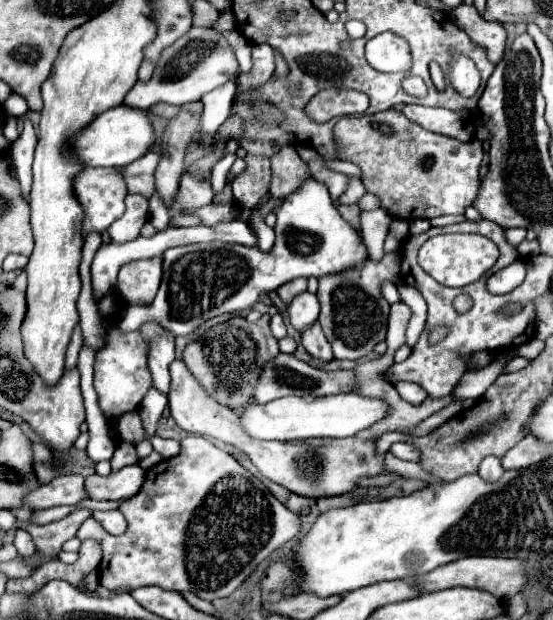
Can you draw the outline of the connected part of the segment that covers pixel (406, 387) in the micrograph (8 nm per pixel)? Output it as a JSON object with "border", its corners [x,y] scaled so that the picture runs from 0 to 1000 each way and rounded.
{"border":[[[722,615],[722,618],[714,621],[714,627],[718,627],[722,637],[725,637],[736,650],[743,650],[743,653],[754,653],[754,650],[761,650],[761,647],[772,640],[769,627],[761,627],[761,624],[750,621],[750,618],[736,618],[736,615]]]}

